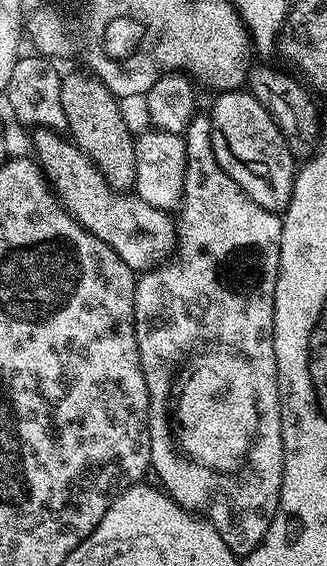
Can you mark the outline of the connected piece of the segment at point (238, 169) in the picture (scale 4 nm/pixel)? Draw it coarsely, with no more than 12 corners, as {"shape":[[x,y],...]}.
{"shape":[[248,89],[216,97],[215,160],[259,208],[284,212],[299,166]]}

